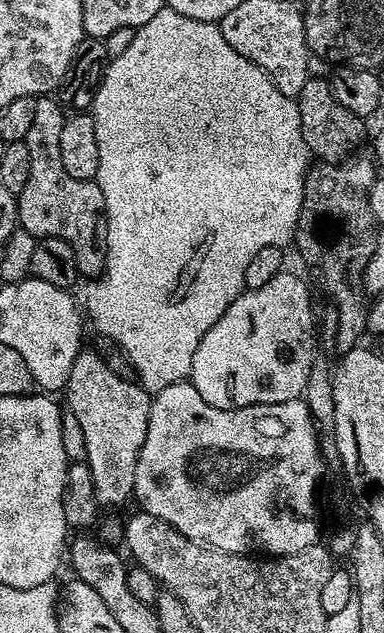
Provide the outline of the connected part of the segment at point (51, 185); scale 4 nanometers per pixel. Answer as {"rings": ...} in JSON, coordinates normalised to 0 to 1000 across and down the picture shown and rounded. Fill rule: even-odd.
{"rings":[[[94,155],[91,182],[65,221],[81,265],[60,302],[42,311],[42,352],[91,379],[177,381],[188,400],[198,400],[206,436],[253,438],[276,422],[281,362],[271,305],[247,284],[188,280],[167,269],[167,254],[156,254],[156,204],[172,186],[167,169],[148,155]]]}

